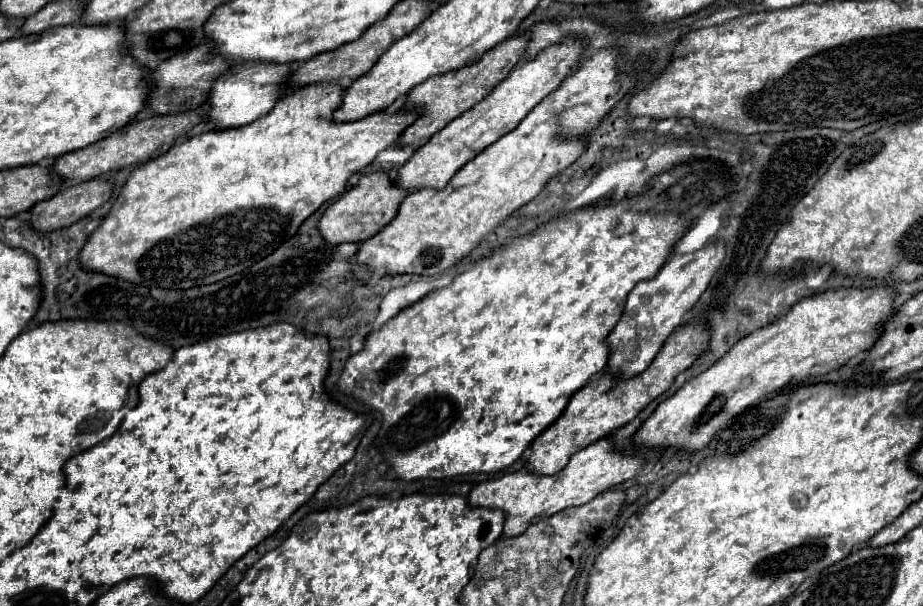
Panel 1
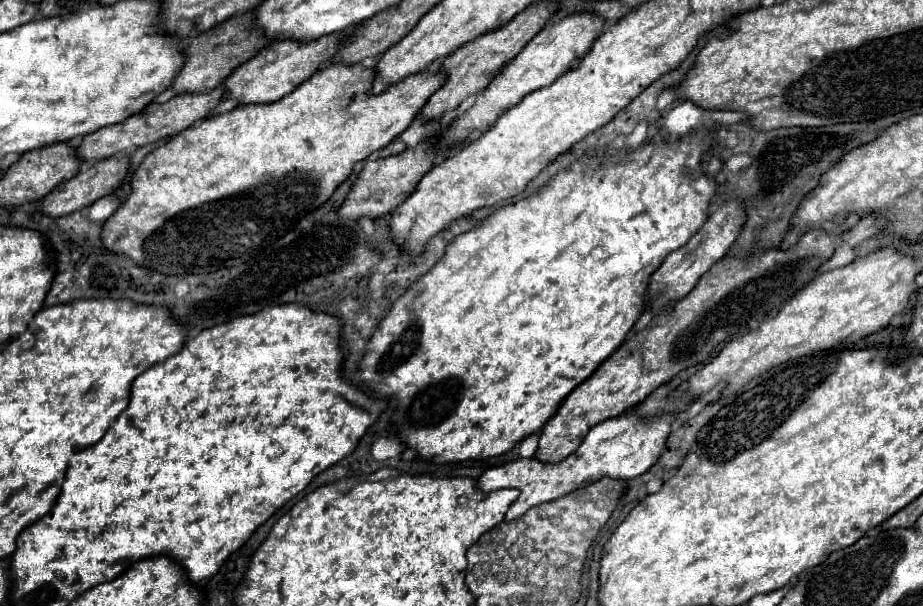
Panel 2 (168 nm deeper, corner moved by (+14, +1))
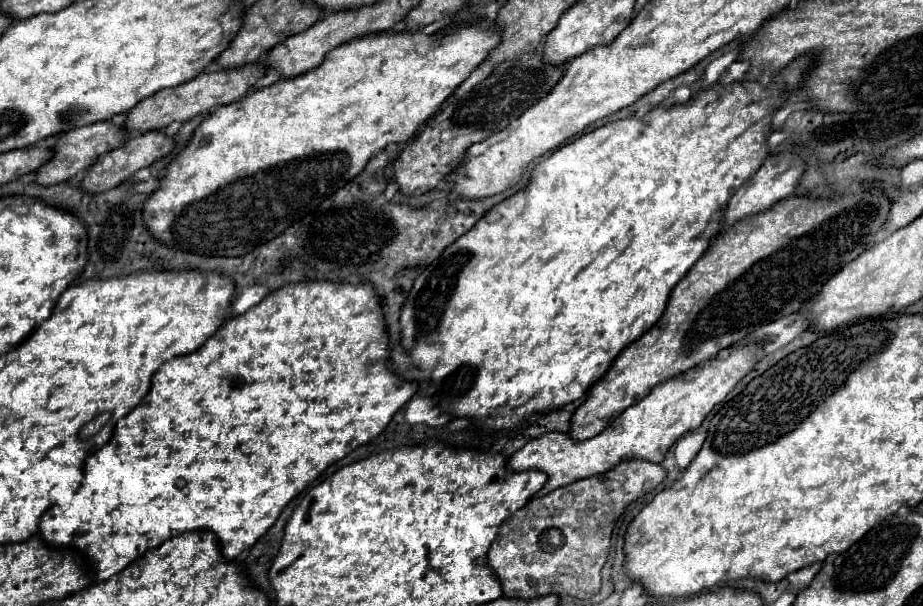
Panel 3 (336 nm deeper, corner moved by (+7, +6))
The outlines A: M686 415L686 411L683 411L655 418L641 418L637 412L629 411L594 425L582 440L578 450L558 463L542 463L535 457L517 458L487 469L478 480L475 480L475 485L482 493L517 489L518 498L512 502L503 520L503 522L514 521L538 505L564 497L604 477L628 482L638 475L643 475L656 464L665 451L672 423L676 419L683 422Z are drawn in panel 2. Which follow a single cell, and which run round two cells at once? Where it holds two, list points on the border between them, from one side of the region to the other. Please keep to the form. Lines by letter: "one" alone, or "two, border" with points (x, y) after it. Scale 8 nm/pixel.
A: one

